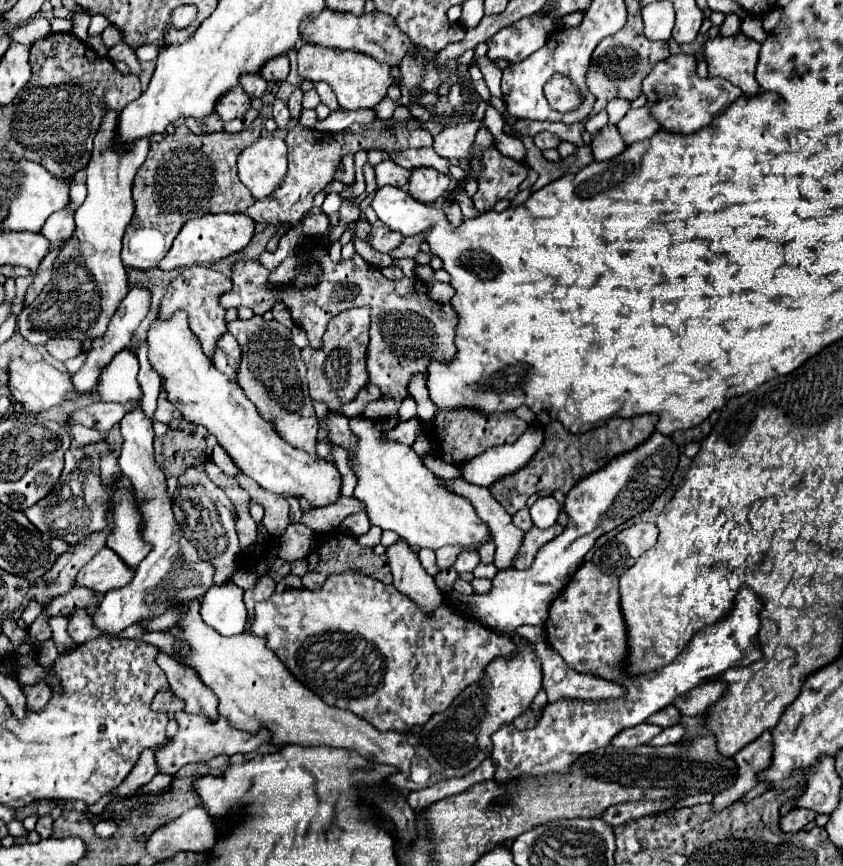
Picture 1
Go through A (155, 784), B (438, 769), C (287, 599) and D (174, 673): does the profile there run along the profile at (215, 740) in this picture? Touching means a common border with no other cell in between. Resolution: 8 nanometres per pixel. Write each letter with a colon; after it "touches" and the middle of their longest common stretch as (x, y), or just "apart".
A: touches (164, 774)
B: touches (246, 730)
C: apart
D: touches (200, 714)

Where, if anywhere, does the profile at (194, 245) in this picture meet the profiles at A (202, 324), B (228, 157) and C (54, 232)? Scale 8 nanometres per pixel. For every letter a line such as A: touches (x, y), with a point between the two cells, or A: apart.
A: touches (194, 265)
B: touches (189, 220)
C: apart

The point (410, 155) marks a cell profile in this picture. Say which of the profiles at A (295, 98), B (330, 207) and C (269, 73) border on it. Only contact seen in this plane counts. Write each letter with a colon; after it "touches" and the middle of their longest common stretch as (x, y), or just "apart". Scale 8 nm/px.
A: apart
B: apart
C: apart

